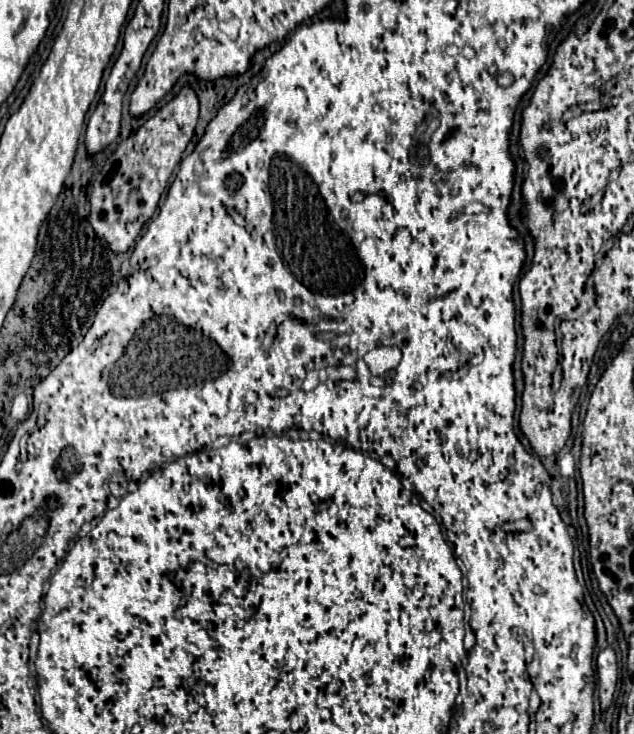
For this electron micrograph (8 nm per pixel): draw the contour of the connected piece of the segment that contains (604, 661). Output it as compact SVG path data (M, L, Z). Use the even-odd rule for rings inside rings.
M603 648L597 656L597 678L599 678L599 700L605 712L613 702L613 692L617 684L617 658L611 648Z

